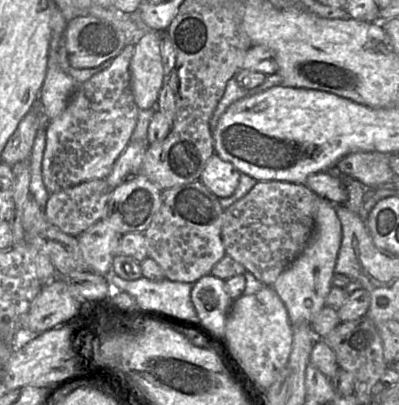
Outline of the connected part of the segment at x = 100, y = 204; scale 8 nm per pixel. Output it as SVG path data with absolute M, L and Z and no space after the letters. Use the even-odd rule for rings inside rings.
M93 179L49 195L44 214L62 232L77 237L102 219L112 189L105 179Z

